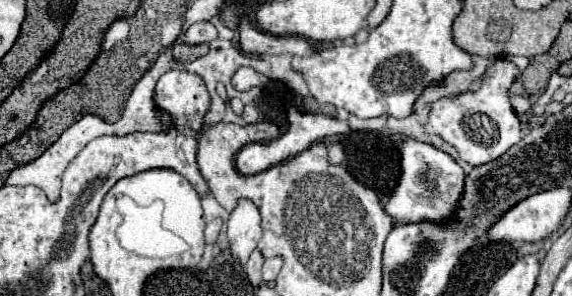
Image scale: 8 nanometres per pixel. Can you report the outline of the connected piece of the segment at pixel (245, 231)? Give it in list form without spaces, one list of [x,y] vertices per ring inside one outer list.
[[[239,198],[227,220],[227,234],[233,258],[245,264],[249,252],[257,248],[257,242],[261,238],[261,214],[251,200]]]

